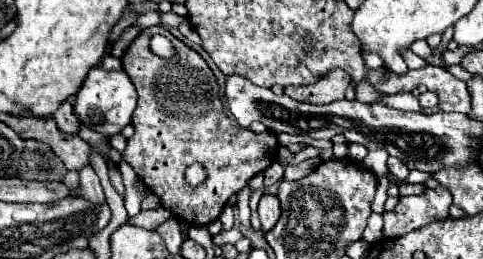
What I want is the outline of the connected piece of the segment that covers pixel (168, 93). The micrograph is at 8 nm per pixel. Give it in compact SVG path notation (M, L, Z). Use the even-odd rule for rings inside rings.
M161 26L145 28L131 42L121 62L139 94L131 118L135 132L127 140L123 152L125 162L131 164L137 178L159 196L161 206L173 212L177 220L183 220L189 226L209 224L219 218L223 206L233 194L247 186L255 174L263 172L275 160L279 148L275 134L269 130L255 134L231 122L221 100L221 86L207 62L199 52ZM153 34L163 34L171 40L175 50L171 60L151 52L149 40ZM193 162L199 162L207 170L205 182L195 188L185 182L185 170Z

